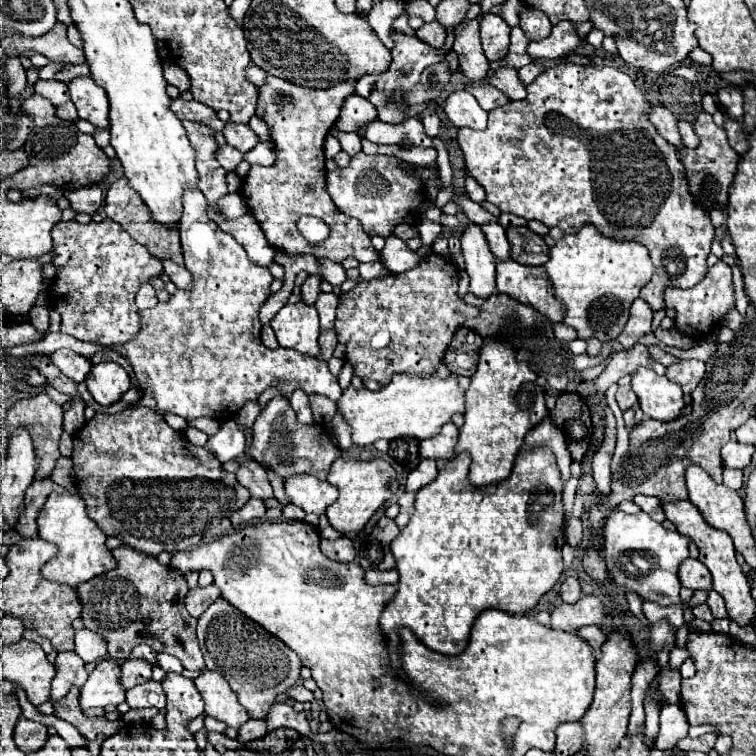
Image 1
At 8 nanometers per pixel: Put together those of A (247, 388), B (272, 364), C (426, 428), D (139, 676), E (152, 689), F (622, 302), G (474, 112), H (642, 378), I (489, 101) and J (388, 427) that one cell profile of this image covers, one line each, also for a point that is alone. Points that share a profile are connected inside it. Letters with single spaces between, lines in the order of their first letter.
A B
C J
D
E
F
G
H
I

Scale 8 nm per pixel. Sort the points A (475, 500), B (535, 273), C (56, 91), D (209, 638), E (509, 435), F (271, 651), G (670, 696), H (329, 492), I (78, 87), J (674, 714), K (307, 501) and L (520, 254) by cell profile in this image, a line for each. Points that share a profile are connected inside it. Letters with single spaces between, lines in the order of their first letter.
A
B
C
D F
E
G
H K
I
J
L

